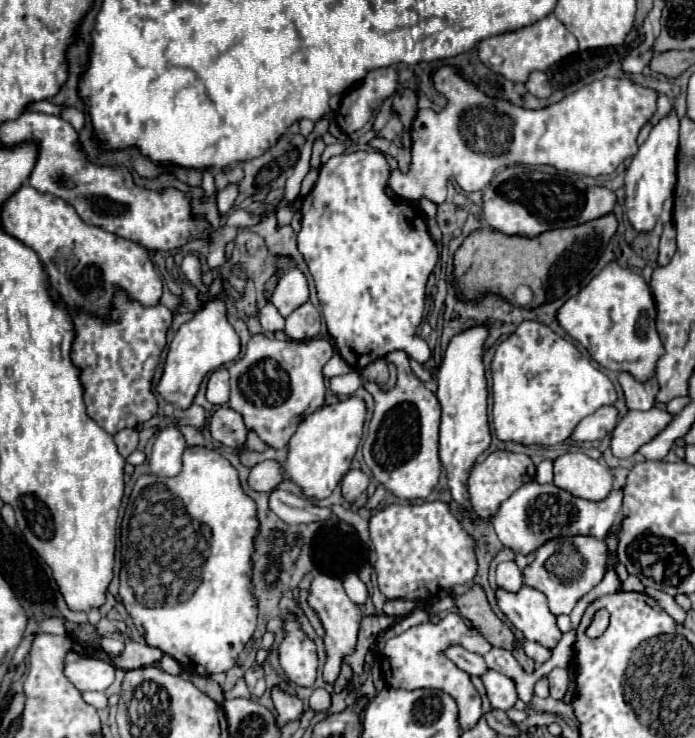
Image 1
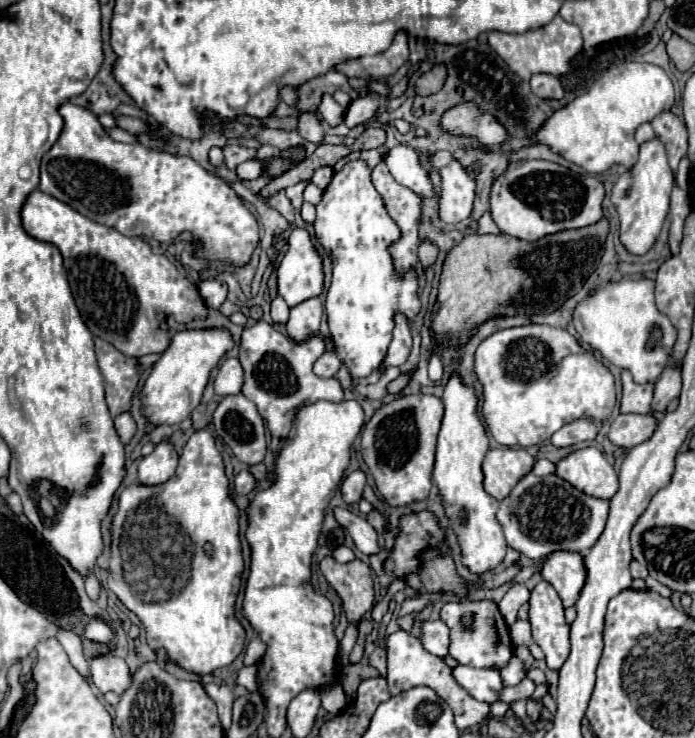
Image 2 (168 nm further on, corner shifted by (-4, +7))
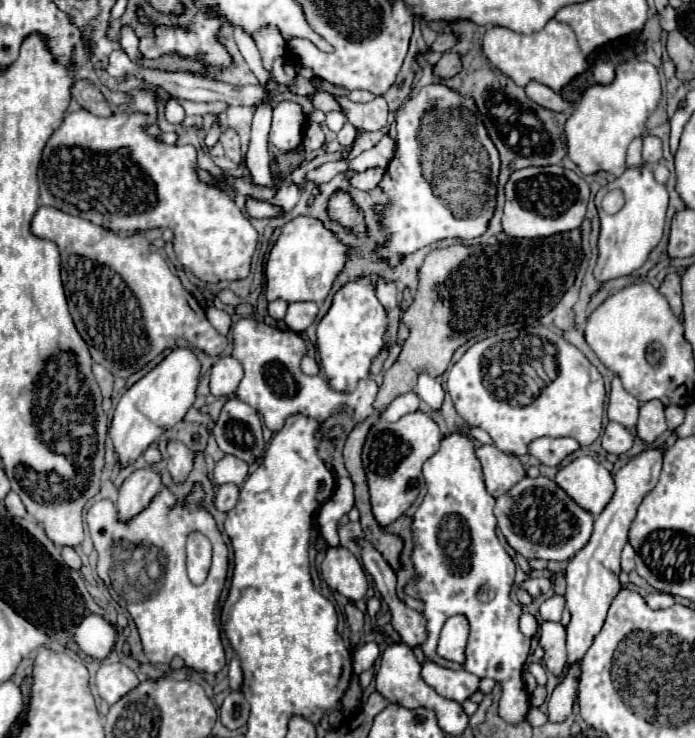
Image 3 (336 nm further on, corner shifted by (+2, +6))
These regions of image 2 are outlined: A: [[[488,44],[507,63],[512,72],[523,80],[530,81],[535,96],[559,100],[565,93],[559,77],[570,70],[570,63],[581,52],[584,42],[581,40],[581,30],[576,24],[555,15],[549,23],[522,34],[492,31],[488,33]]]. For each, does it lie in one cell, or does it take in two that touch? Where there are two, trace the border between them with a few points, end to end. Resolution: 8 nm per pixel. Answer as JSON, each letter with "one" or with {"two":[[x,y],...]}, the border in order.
{"A":{"two":[[558,77],[552,73],[538,72],[530,80]]}}

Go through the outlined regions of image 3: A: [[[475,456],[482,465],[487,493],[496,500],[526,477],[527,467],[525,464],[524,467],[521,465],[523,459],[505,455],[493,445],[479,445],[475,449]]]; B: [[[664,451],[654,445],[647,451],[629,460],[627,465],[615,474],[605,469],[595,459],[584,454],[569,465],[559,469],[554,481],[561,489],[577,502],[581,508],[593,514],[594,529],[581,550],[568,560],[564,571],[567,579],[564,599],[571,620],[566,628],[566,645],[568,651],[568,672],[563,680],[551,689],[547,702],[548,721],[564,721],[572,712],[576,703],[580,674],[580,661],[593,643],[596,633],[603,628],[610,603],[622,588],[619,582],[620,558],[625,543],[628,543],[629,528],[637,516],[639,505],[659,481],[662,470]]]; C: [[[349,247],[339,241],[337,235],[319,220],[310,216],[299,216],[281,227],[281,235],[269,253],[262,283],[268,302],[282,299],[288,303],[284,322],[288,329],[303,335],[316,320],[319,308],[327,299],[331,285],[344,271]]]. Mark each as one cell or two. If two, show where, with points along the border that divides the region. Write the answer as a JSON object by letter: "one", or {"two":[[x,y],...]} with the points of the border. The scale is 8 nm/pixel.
{"A":"one","B":{"two":[[614,474],[614,492],[595,518]]},"C":{"two":[[288,304],[294,301],[312,301],[319,306]]}}

